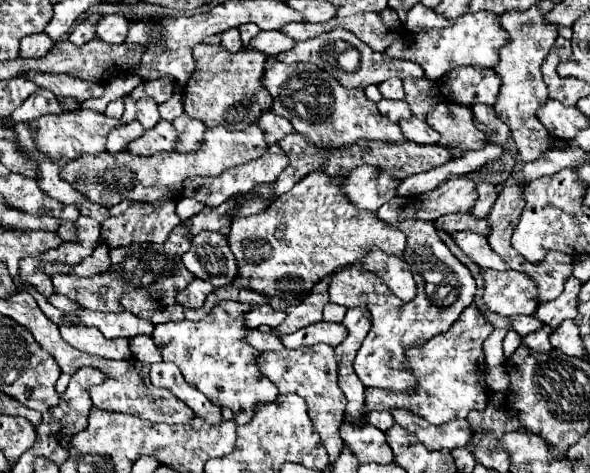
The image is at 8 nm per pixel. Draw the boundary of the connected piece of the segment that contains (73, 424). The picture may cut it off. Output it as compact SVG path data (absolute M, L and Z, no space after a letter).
M94 368L78 370L70 378L68 390L60 396L60 404L50 410L50 414L64 424L64 430L60 432L60 436L64 436L60 438L64 448L70 448L72 436L88 424L88 414L92 408L88 388L102 382L104 382L104 374L100 370L94 370Z

